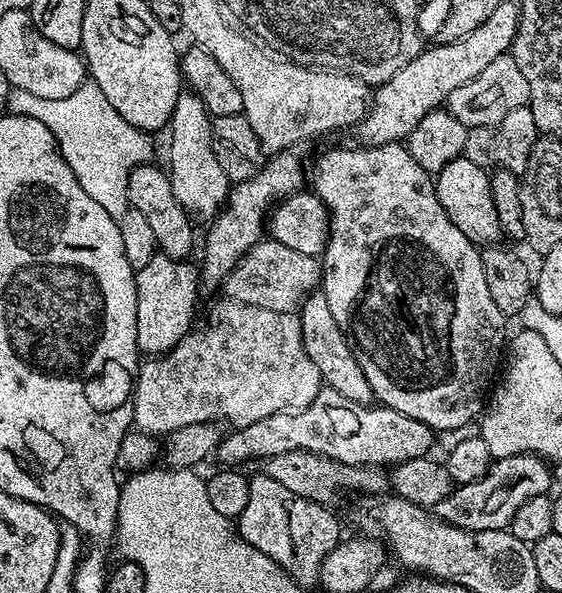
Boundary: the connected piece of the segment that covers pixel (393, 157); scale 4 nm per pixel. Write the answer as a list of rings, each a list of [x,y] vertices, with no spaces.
[[[396,141],[387,145],[354,143],[351,149],[330,149],[327,153],[319,155],[318,162],[314,165],[312,192],[326,204],[326,210],[330,212],[330,237],[320,258],[320,292],[328,299],[328,308],[336,318],[336,323],[340,323],[340,331],[350,344],[356,363],[360,363],[360,371],[364,379],[368,379],[375,398],[387,409],[400,411],[400,415],[408,415],[408,419],[420,419],[420,423],[435,431],[471,424],[483,412],[484,402],[499,372],[500,362],[504,357],[504,346],[508,341],[508,318],[500,311],[500,307],[496,307],[496,302],[488,292],[479,246],[473,245],[468,235],[464,235],[464,231],[460,231],[460,227],[456,227],[456,223],[448,219],[444,207],[440,207],[434,177],[427,169],[420,167],[416,159],[412,159],[405,144]]]

